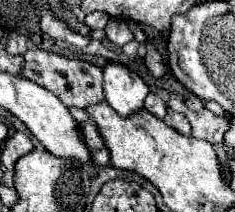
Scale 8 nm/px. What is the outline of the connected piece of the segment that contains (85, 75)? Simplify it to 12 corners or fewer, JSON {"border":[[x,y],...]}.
{"border":[[42,49],[24,53],[22,77],[68,107],[104,99],[102,69]]}

